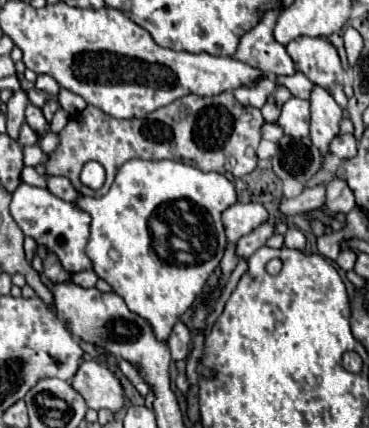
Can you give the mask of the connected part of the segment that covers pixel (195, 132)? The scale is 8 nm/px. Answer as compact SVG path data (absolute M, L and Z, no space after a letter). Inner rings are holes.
M221 92L217 96L183 96L171 106L157 108L155 112L147 114L145 118L135 120L117 120L95 106L87 106L77 116L71 116L69 124L59 132L61 144L49 156L45 168L47 174L67 176L79 194L83 196L103 196L109 186L113 184L115 172L131 158L145 158L145 160L191 160L203 172L231 172L235 178L251 174L257 166L255 150L261 142L261 128L265 120L259 108L243 106L231 92ZM97 160L103 164L107 172L107 180L103 188L91 190L81 184L79 174L81 168L89 162Z

